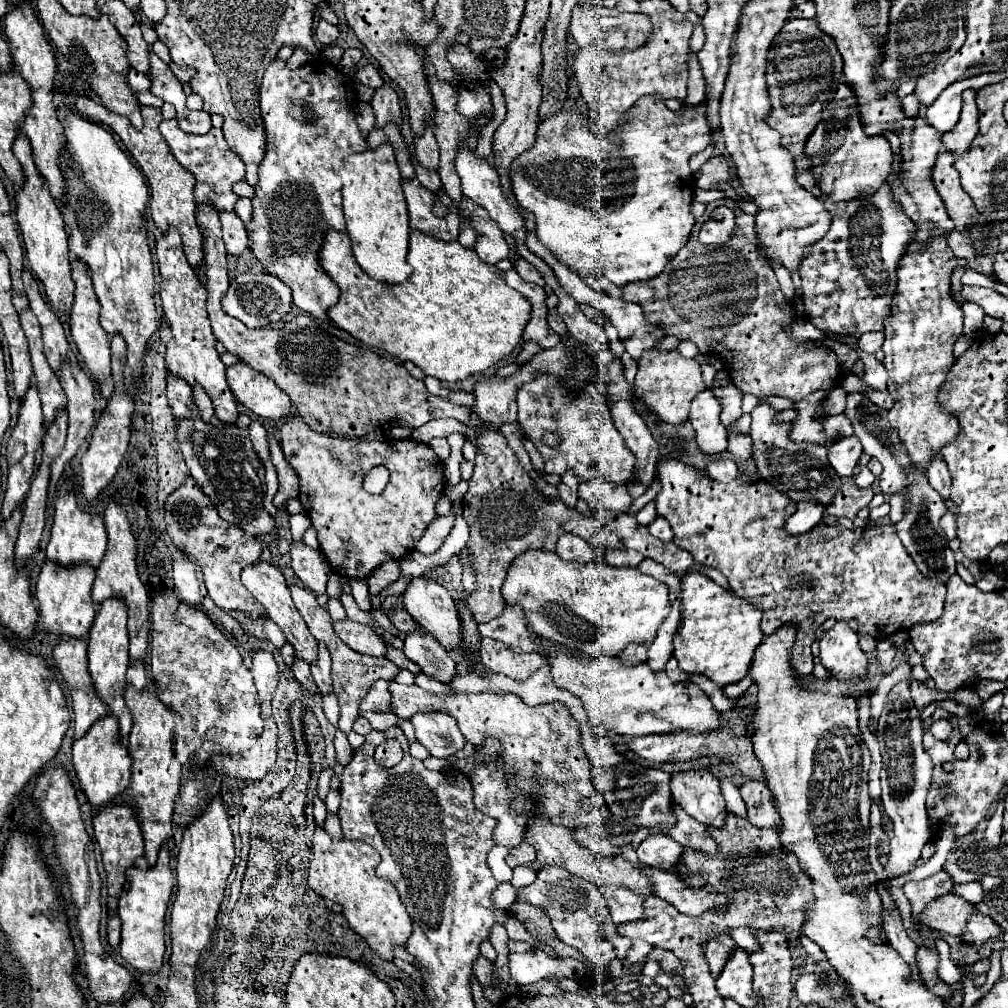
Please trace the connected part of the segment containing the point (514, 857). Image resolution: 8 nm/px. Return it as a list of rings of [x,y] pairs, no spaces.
[[[521,843],[519,847],[511,849],[509,855],[505,857],[509,867],[517,867],[517,865],[527,865],[531,861],[535,861],[535,849],[529,843]]]

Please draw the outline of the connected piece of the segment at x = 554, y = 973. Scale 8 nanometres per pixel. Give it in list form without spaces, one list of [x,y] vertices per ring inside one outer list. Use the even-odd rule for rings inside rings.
[[[541,949],[509,955],[509,973],[519,985],[531,985],[545,977],[566,977],[579,981],[586,975],[583,962],[570,957],[551,957]]]

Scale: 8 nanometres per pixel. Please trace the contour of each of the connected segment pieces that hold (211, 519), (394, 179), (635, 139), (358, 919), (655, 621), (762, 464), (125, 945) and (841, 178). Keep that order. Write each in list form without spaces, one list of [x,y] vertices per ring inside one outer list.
[[[189,477],[183,487],[179,487],[177,491],[173,491],[171,497],[167,497],[165,523],[173,543],[201,565],[209,597],[217,607],[221,607],[223,611],[243,611],[251,619],[267,617],[263,605],[257,603],[241,583],[241,571],[259,561],[261,543],[255,537],[249,537],[239,531],[239,527],[219,519],[213,503],[207,499],[207,495],[203,495],[203,491],[197,489],[195,479]]]
[[[385,143],[379,149],[345,157],[339,175],[343,179],[341,195],[347,235],[359,267],[375,281],[391,285],[405,283],[413,273],[413,267],[405,259],[409,245],[409,213],[393,147]]]
[[[641,99],[637,103],[635,109],[631,109],[631,117],[629,123],[619,125],[607,139],[597,139],[591,135],[587,121],[581,121],[577,117],[577,111],[571,107],[569,111],[563,109],[559,111],[559,115],[551,115],[551,119],[545,119],[539,123],[537,129],[537,141],[535,147],[523,155],[519,155],[513,165],[511,165],[511,181],[513,181],[513,195],[517,199],[517,203],[531,211],[535,215],[537,221],[537,237],[539,241],[563,263],[569,265],[573,269],[583,269],[589,273],[597,273],[607,277],[609,281],[613,281],[615,285],[623,287],[627,283],[635,283],[635,281],[649,281],[653,277],[657,277],[665,265],[675,257],[675,253],[689,241],[691,229],[695,225],[695,217],[691,213],[691,203],[693,203],[693,195],[695,195],[695,179],[693,173],[689,169],[689,157],[695,153],[701,153],[709,143],[711,143],[711,131],[707,125],[707,117],[705,117],[705,103],[701,103],[699,107],[685,107],[681,111],[671,111],[667,109],[667,105],[663,101],[657,99]]]
[[[317,827],[313,841],[313,861],[309,863],[309,887],[315,889],[315,893],[339,903],[349,927],[367,941],[373,953],[385,961],[393,961],[393,949],[407,943],[413,927],[393,883],[375,875],[379,863],[379,853],[365,843],[347,839],[333,841],[325,829]]]
[[[525,551],[515,557],[507,571],[501,593],[505,603],[521,603],[531,629],[539,637],[563,643],[569,649],[593,657],[619,655],[629,643],[651,643],[671,609],[667,587],[637,569],[611,567],[607,563],[567,563],[559,559],[559,555],[545,551]]]
[[[757,405],[751,413],[751,437],[755,443],[757,471],[767,479],[767,483],[773,483],[773,487],[779,487],[779,491],[787,491],[787,495],[795,501],[819,501],[823,505],[831,503],[843,481],[839,475],[835,475],[827,461],[827,447],[815,447],[813,443],[791,443],[787,439],[787,427],[791,425],[775,425],[773,415],[775,409],[769,405]]]
[[[163,845],[159,851],[159,859],[153,867],[127,869],[127,883],[123,895],[119,899],[119,917],[123,921],[121,927],[121,957],[139,971],[157,971],[163,965],[165,955],[165,911],[173,893],[173,873],[169,869],[169,849]]]
[[[839,85],[835,99],[825,107],[821,113],[823,121],[819,121],[817,129],[809,137],[805,145],[805,155],[811,157],[811,173],[815,175],[817,187],[821,189],[821,199],[831,197],[833,203],[847,203],[853,201],[861,195],[873,195],[891,175],[891,165],[893,165],[893,151],[889,147],[889,141],[885,137],[867,137],[863,135],[863,129],[859,127],[859,115],[855,115],[855,95],[851,95],[851,87]]]

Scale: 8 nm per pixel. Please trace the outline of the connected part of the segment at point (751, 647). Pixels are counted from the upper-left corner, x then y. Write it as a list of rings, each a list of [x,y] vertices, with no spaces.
[[[691,571],[681,579],[681,593],[681,625],[673,639],[673,657],[679,661],[681,671],[705,675],[719,687],[739,683],[753,663],[757,645],[763,641],[759,627],[763,613],[699,571]]]

